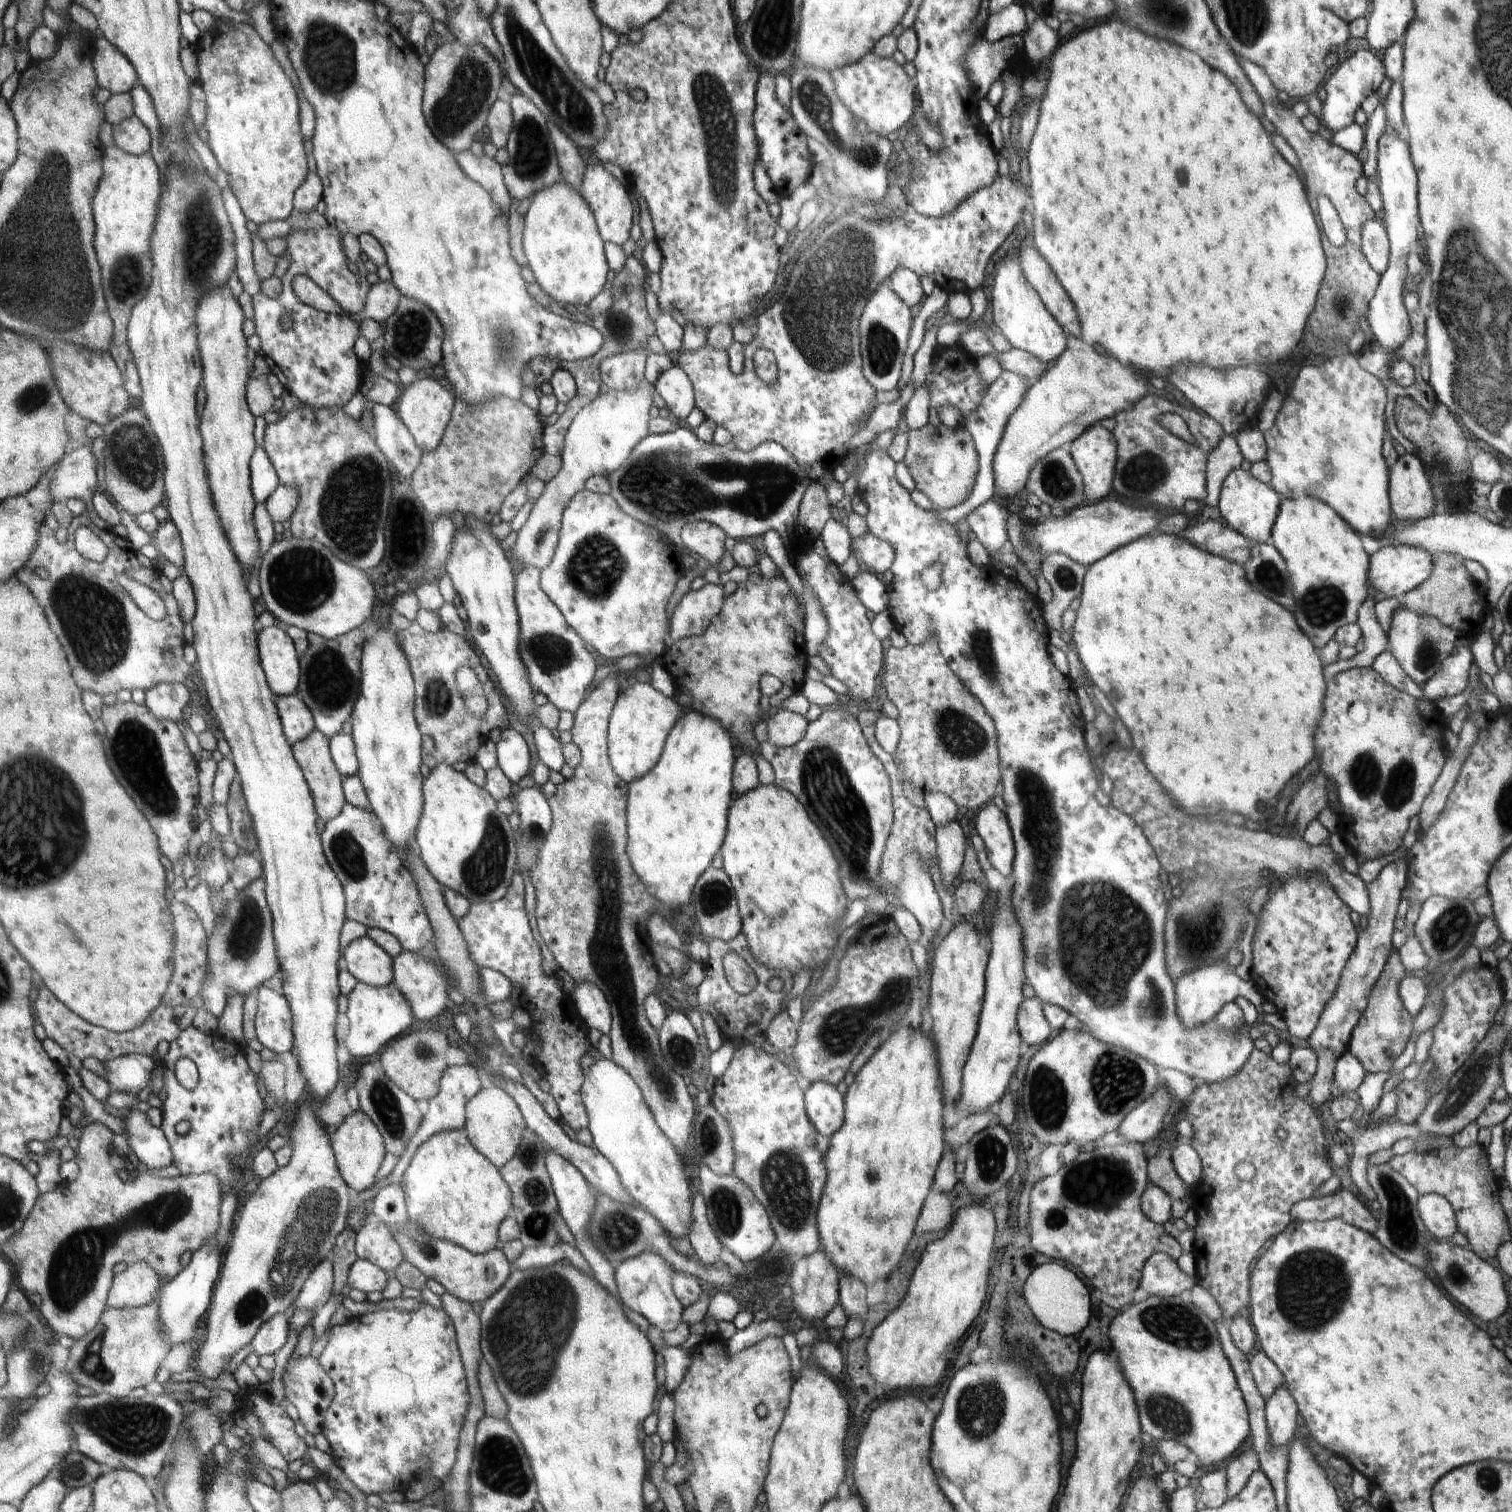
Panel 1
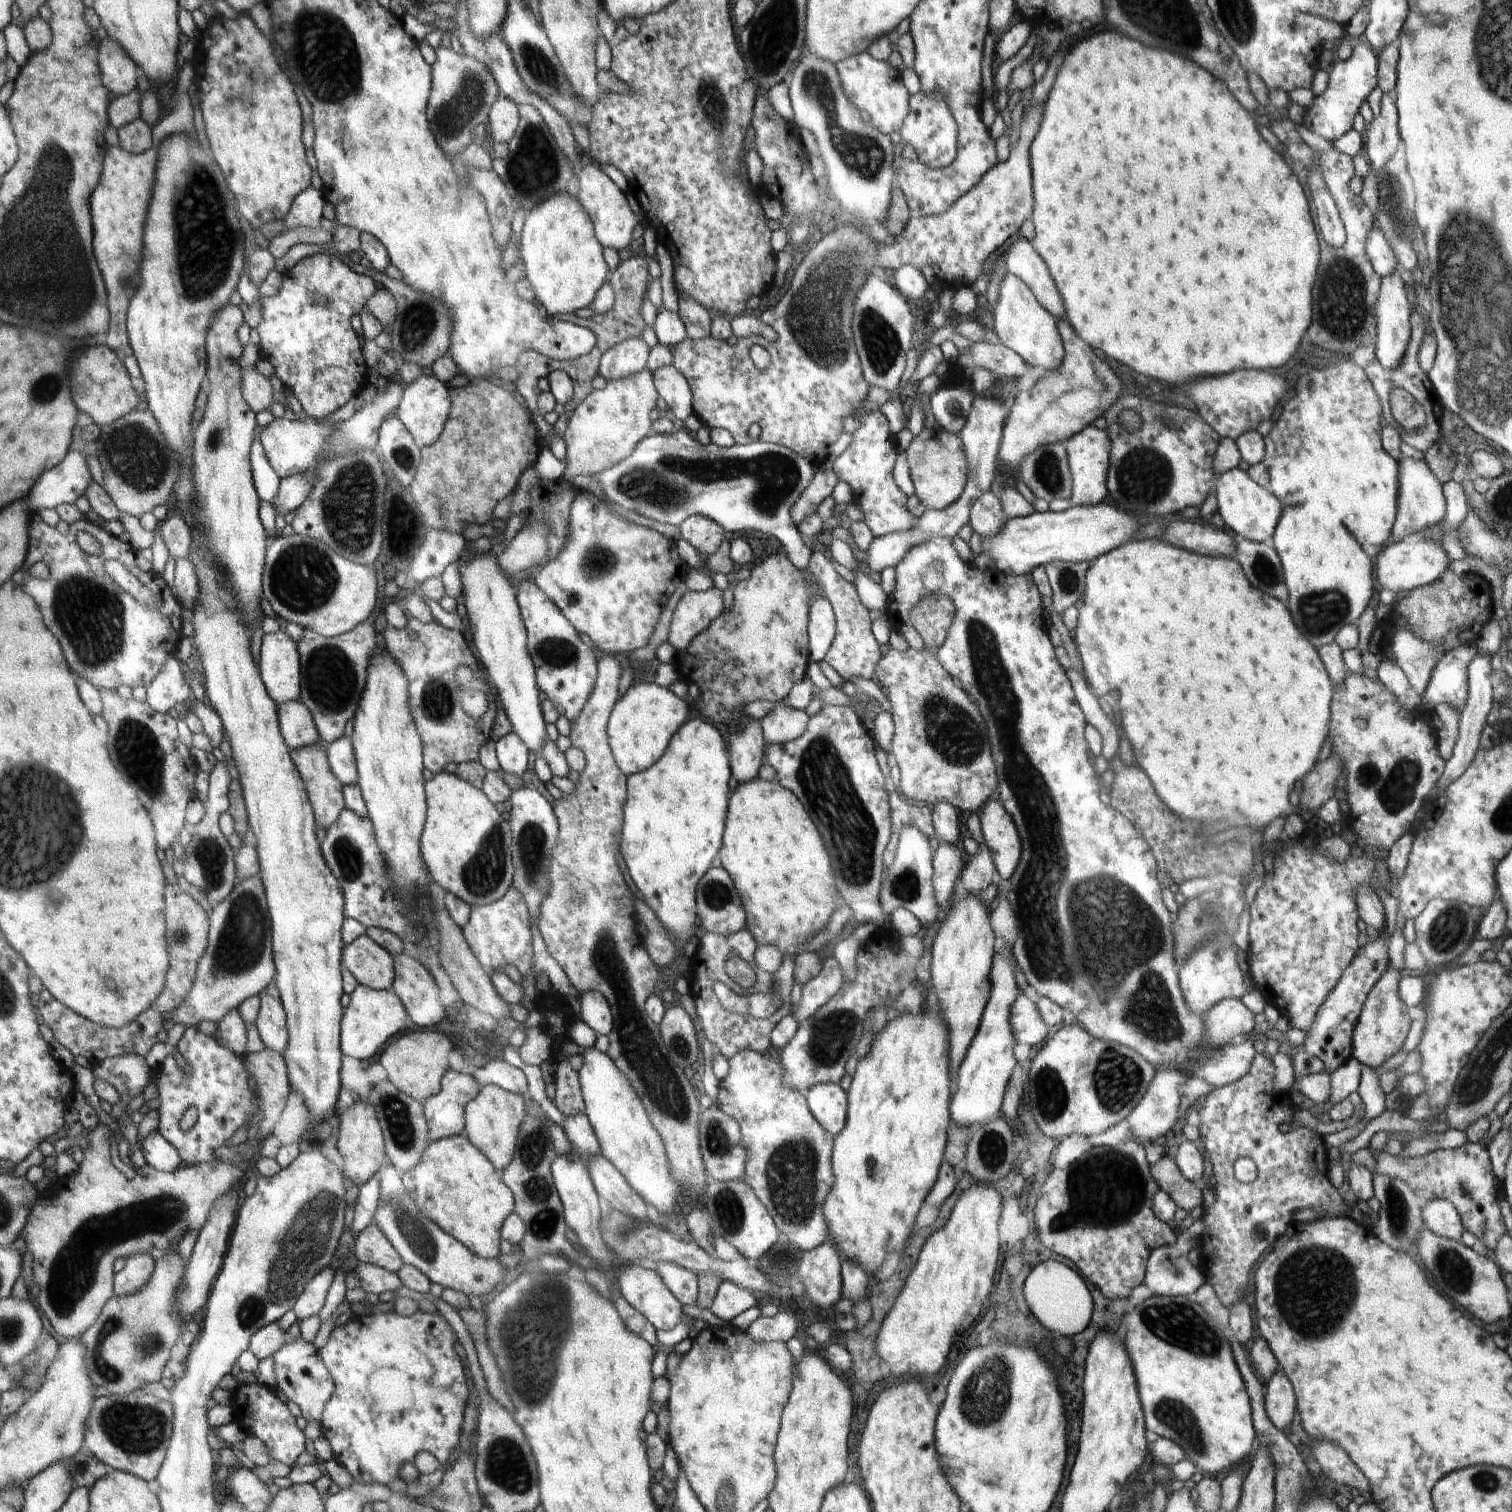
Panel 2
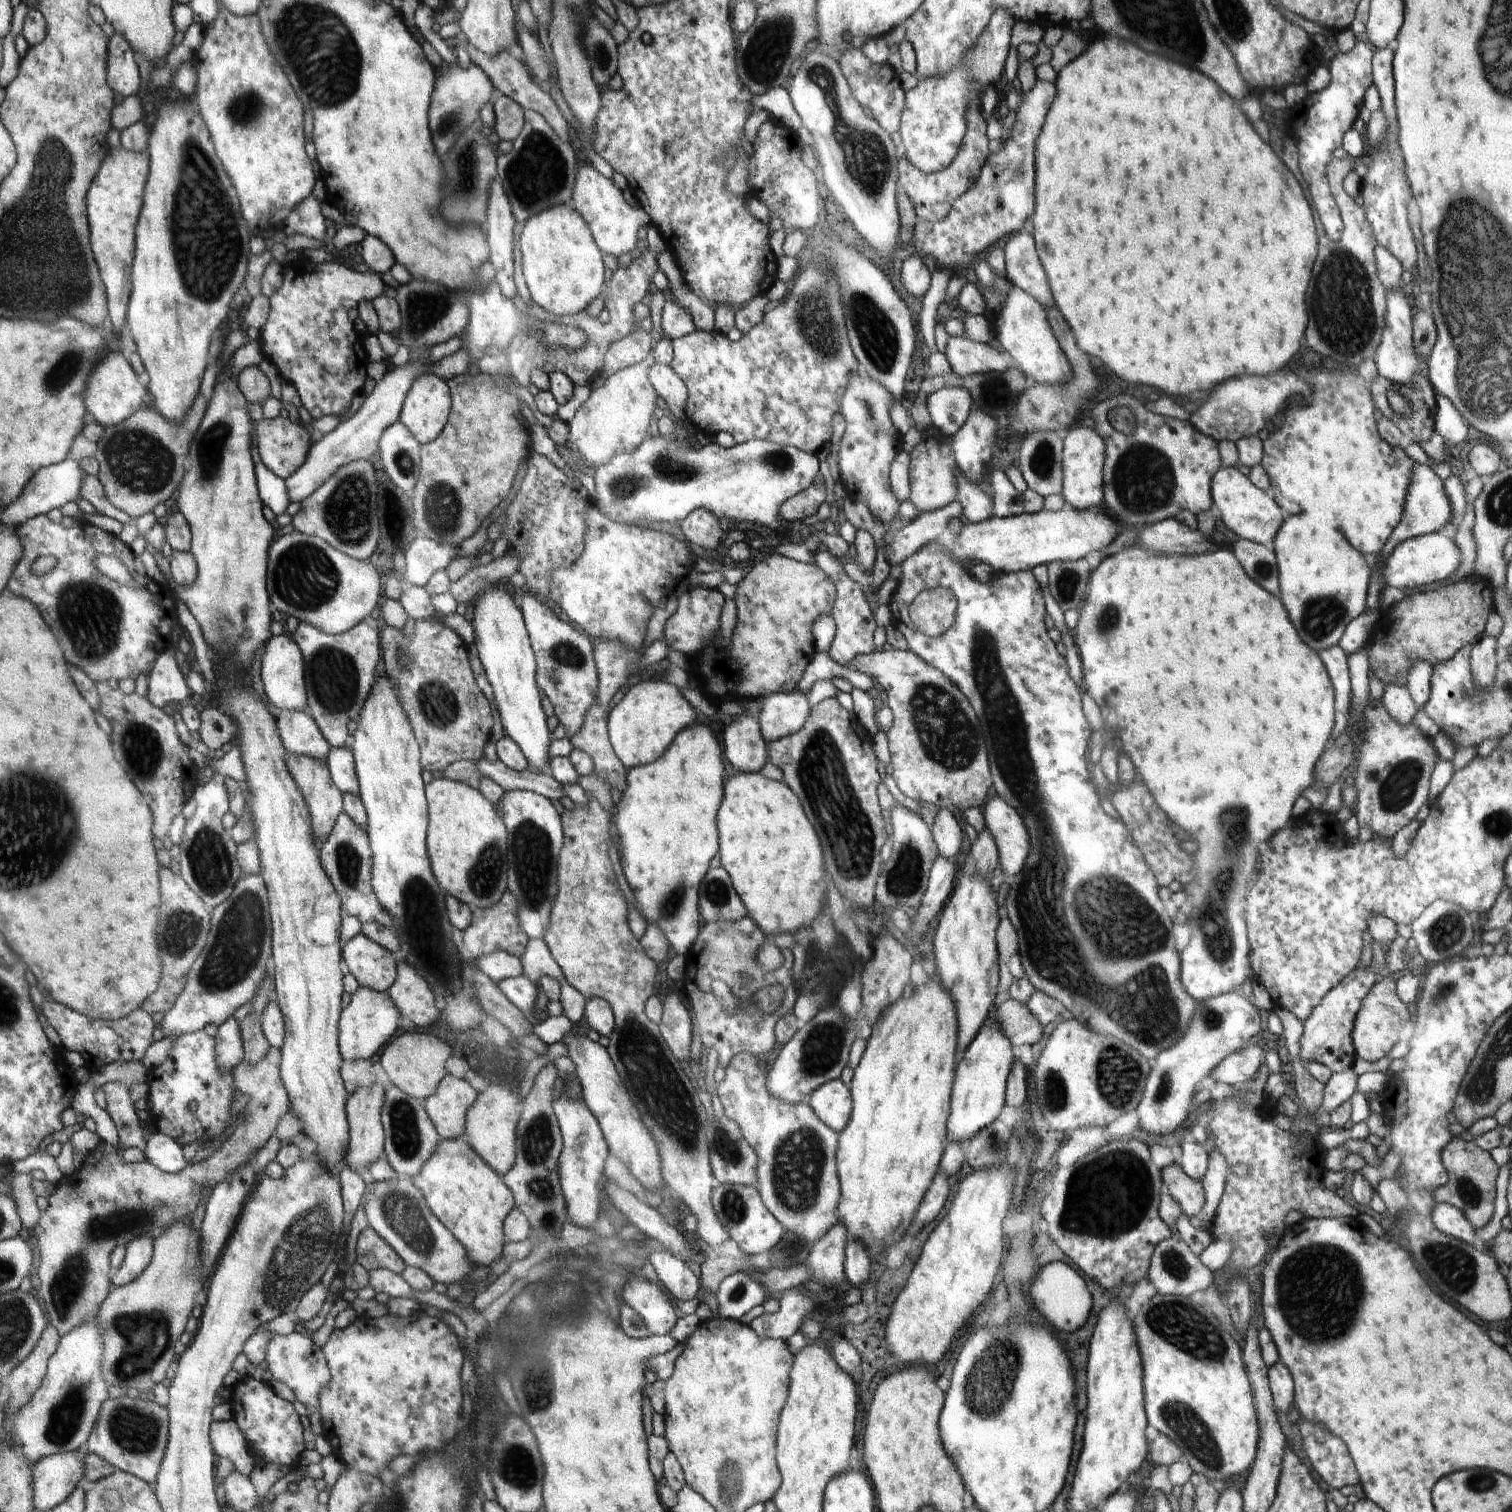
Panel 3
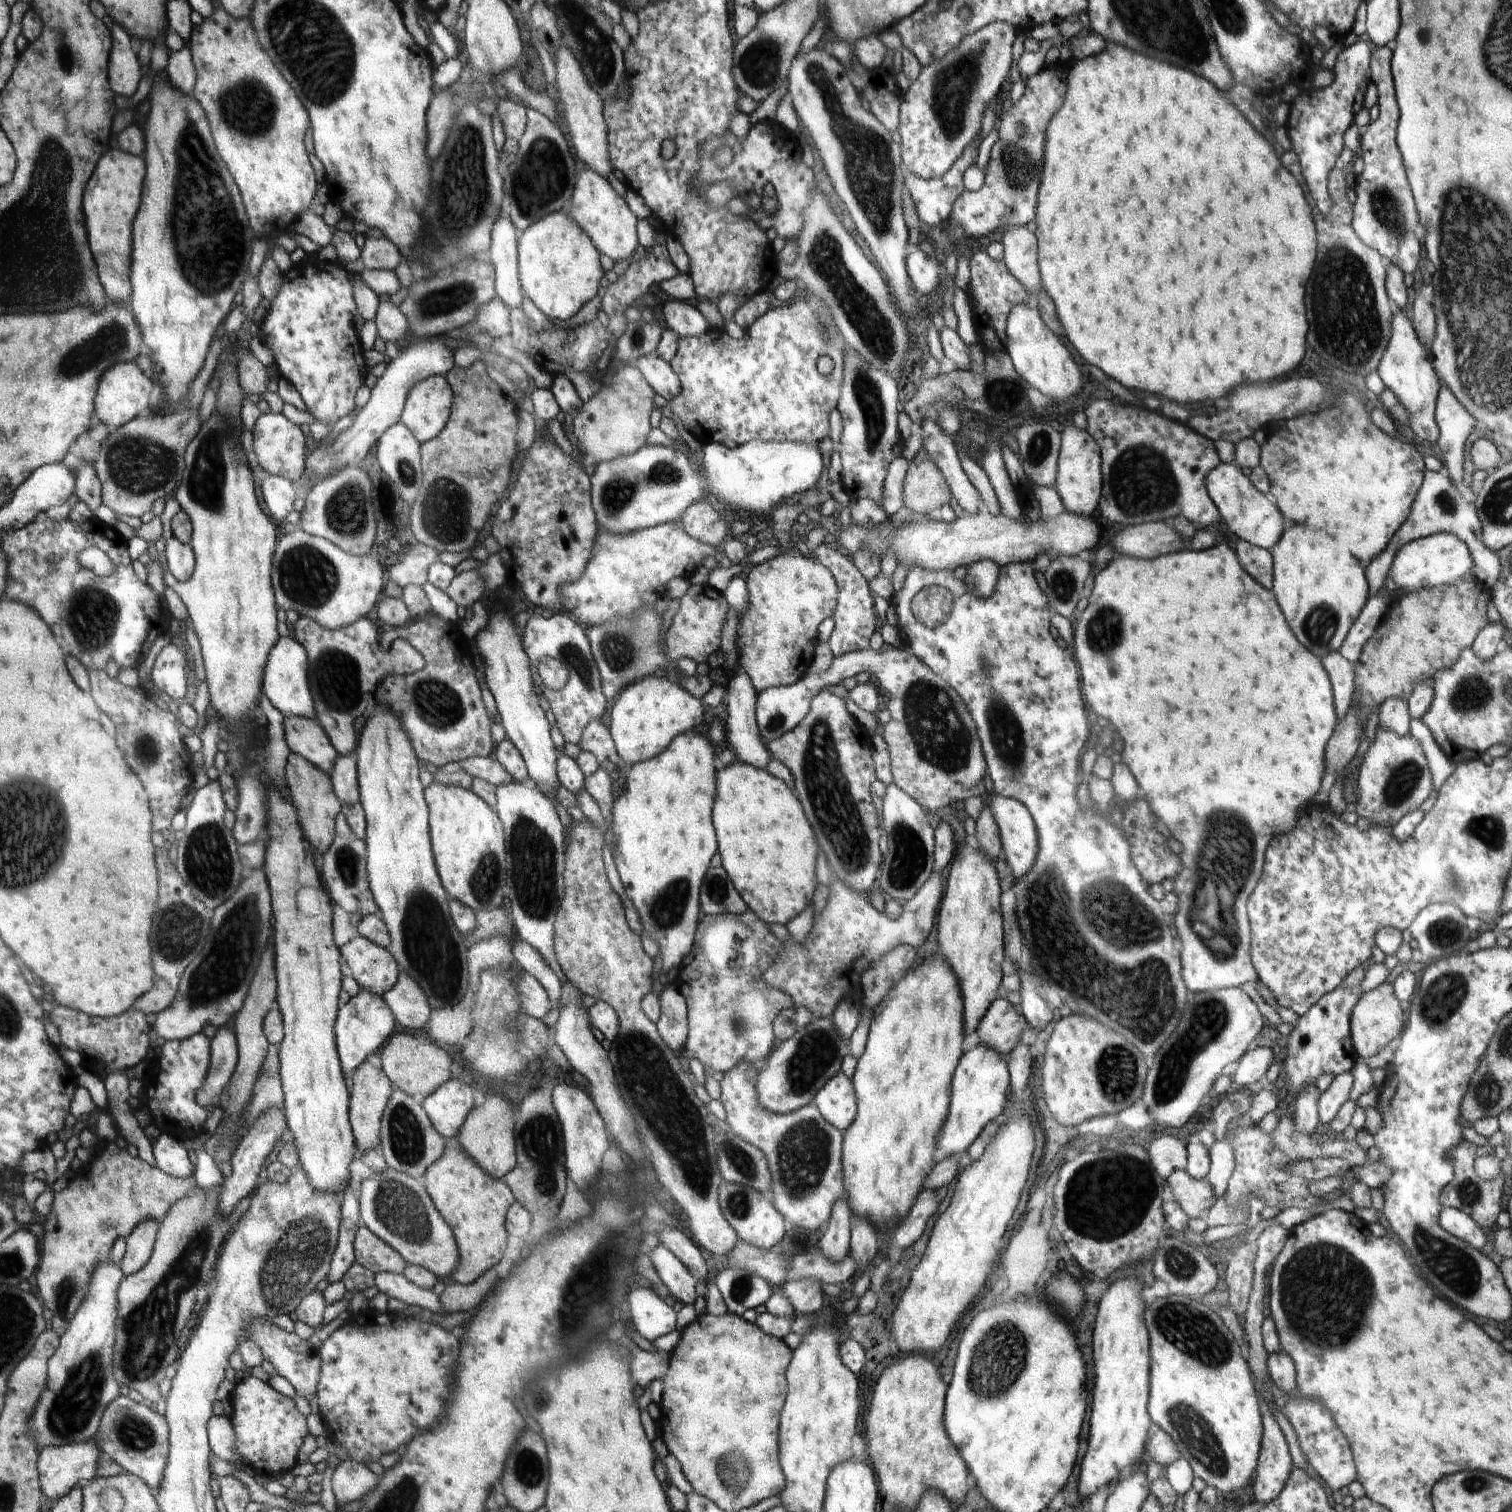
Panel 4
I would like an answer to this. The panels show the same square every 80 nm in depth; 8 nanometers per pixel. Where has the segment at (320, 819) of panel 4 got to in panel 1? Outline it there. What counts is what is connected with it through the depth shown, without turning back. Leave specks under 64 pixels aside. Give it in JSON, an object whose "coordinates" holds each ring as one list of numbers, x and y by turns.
{"coordinates":[[318,729,312,731,306,738,292,744,293,754,304,771,309,789,317,806,317,813,324,822,332,821,345,808,347,798,344,791,344,778,339,773,330,752,330,739]]}

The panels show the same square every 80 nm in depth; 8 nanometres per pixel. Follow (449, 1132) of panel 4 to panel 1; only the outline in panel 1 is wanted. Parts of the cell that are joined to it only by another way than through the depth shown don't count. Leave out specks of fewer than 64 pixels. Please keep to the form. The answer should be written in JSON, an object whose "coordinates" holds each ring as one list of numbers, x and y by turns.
{"coordinates":[[465,1064,453,1065,450,1066,449,1069,446,1069,445,1073,441,1076,441,1089,438,1091,436,1097,430,1099,430,1104,428,1104,428,1112,426,1112,426,1115,423,1116,421,1125,416,1131,416,1134,412,1136,412,1140,410,1140,406,1148,404,1148,398,1164,394,1166,394,1170,392,1170,392,1172,390,1172,387,1177,374,1182,374,1184,370,1188,362,1190,362,1192,358,1192,355,1195,354,1210,362,1203,373,1199,376,1194,378,1194,378,1192,380,1192,380,1190,382,1190,383,1188,386,1188,386,1186,396,1183,399,1184,402,1181,402,1174,408,1167,408,1164,410,1164,416,1149,426,1139,429,1139,437,1132,443,1130,462,1129,466,1121,466,1106,468,1106,468,1102,472,1100,472,1098,474,1098,476,1094,480,1093,481,1090,482,1082,480,1082,480,1076,478,1076,478,1069,476,1067,473,1067,471,1064]]}

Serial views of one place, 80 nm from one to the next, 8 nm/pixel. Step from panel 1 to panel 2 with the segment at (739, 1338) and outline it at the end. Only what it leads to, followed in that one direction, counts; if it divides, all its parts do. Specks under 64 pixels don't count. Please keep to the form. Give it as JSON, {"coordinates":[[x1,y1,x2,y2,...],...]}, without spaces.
{"coordinates":[[781,1310,773,1317,760,1315,745,1330,746,1336,754,1341,788,1342,796,1334,797,1321,792,1312]]}

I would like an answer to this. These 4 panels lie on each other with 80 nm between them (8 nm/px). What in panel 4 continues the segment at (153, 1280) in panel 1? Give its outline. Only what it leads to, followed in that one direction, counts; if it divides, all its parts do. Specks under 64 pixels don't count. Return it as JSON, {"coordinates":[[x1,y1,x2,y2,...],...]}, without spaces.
{"coordinates":[[156,1221,142,1223,127,1240,127,1252,120,1264,129,1277,152,1260,161,1226]]}

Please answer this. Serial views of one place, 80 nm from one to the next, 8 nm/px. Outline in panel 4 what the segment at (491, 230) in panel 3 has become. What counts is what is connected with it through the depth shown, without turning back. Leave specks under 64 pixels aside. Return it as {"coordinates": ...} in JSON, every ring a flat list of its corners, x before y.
{"coordinates":[[502,213,492,230,492,242,485,256,496,268,496,296,500,297,510,310,522,308,523,290,517,269,519,234,510,220,509,213]]}

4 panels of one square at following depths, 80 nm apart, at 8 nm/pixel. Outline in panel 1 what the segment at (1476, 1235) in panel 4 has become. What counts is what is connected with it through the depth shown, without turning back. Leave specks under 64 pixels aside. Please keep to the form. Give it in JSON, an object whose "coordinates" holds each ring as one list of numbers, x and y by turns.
{"coordinates":[[1436,1193,1419,1195,1417,1209,1432,1239,1442,1241,1458,1231,1452,1205,1443,1196]]}

